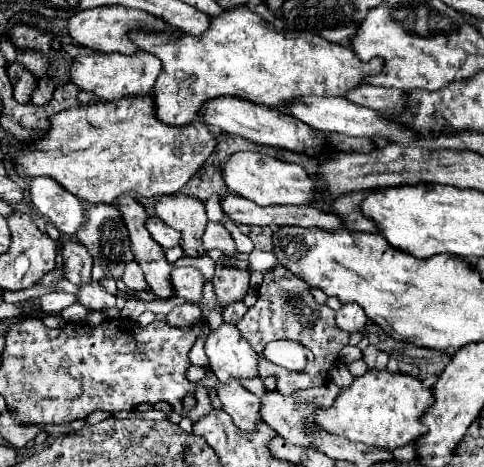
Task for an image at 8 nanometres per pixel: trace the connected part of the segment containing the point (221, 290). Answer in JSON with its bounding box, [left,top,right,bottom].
[212,254,250,306]

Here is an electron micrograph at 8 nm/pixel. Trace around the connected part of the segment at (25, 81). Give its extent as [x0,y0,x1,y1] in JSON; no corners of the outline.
[8,62,38,104]

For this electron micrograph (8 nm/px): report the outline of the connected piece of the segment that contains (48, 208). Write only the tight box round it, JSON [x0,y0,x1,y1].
[30,176,84,234]

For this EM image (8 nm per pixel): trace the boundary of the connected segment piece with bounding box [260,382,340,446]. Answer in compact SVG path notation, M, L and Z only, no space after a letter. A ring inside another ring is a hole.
M326 382L322 386L316 386L316 388L306 388L306 390L296 390L294 394L286 396L286 394L280 394L278 390L266 390L264 396L260 398L260 416L262 420L274 428L280 436L284 436L288 442L292 444L300 444L300 446L312 446L310 442L310 436L306 434L304 430L304 424L302 420L304 418L312 418L312 410L314 406L330 406L330 402L334 402L334 398L338 396L338 386L334 382Z

